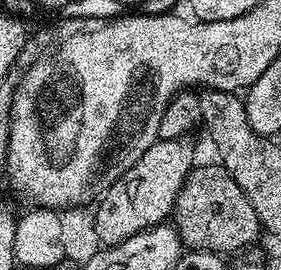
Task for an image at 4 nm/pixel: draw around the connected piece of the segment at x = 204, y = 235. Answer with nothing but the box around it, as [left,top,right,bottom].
[172,164,263,254]

